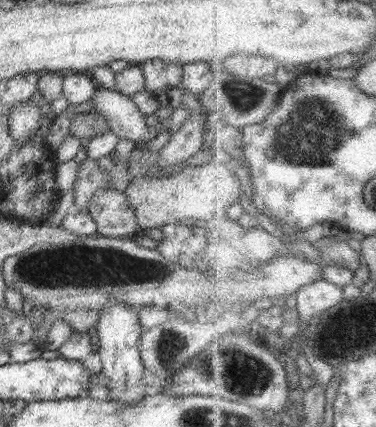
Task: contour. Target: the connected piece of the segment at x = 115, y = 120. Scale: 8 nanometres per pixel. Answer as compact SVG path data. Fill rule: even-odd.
M97 87L90 101L93 103L91 112L103 117L111 128L110 132L117 135L120 140L134 141L138 146L152 140L145 121L146 116L141 113L130 96Z

